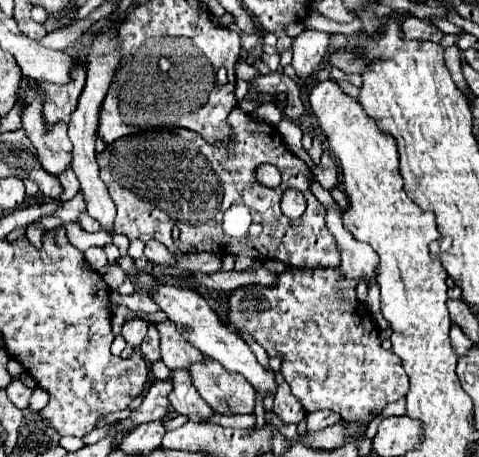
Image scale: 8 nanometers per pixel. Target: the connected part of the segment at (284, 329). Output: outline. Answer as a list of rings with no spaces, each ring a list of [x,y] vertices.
[[[335,209],[327,211],[327,229],[333,233],[341,247],[339,267],[291,267],[277,275],[273,287],[249,285],[229,293],[227,299],[227,329],[235,335],[249,335],[261,347],[283,353],[283,377],[291,385],[293,395],[301,401],[305,413],[317,409],[331,409],[345,421],[371,421],[389,403],[395,403],[407,393],[407,375],[401,367],[399,357],[393,351],[381,347],[379,329],[373,323],[365,305],[357,299],[355,287],[365,281],[371,283],[377,277],[379,257],[377,253],[357,241],[341,221],[341,213]]]

